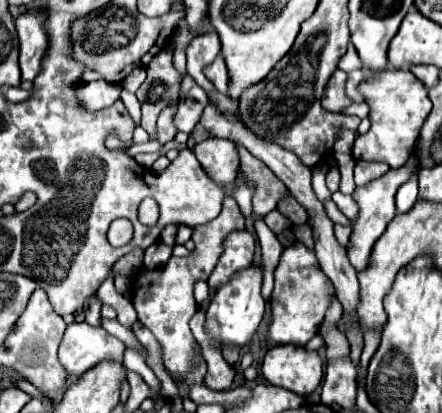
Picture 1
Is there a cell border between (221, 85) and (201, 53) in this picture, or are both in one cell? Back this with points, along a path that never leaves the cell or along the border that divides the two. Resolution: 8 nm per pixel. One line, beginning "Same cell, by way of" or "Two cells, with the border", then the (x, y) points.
Two cells, with the border (216, 90), (212, 86), (211, 81), (205, 77), (203, 69), (210, 65), (215, 60), (215, 57), (220, 54)

